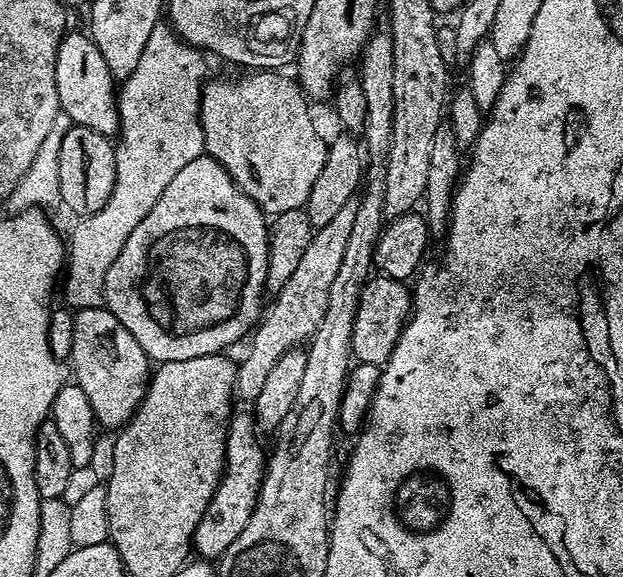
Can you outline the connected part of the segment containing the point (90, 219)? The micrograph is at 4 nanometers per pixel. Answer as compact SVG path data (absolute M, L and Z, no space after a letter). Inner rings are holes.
M159 22L155 30L151 30L151 38L147 38L147 46L143 46L143 54L135 70L120 85L117 109L121 115L121 127L115 140L115 186L111 190L111 198L107 198L107 206L103 206L103 210L95 210L95 214L78 219L69 240L67 236L67 267L63 280L65 276L64 303L70 309L104 305L107 270L111 270L111 262L119 258L119 250L123 250L127 238L131 238L131 230L151 214L151 206L159 202L159 194L167 190L171 178L175 178L187 162L195 162L195 158L205 152L201 125L201 89L207 80L204 59L206 57L200 48L192 48L168 23Z

